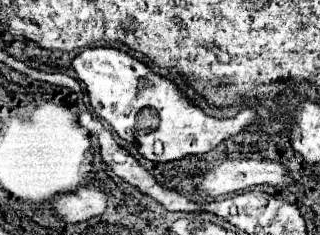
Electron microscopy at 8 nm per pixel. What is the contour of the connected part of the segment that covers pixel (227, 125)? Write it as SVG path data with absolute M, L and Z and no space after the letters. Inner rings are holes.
M86 47L72 59L70 65L84 83L96 115L106 119L122 139L142 145L138 147L138 153L150 161L164 163L182 159L186 155L206 153L222 139L238 135L258 119L258 113L250 105L242 105L240 111L230 119L212 117L190 97L186 97L172 79L154 73L142 61L114 47ZM140 77L150 81L150 85L142 91L136 87Z

